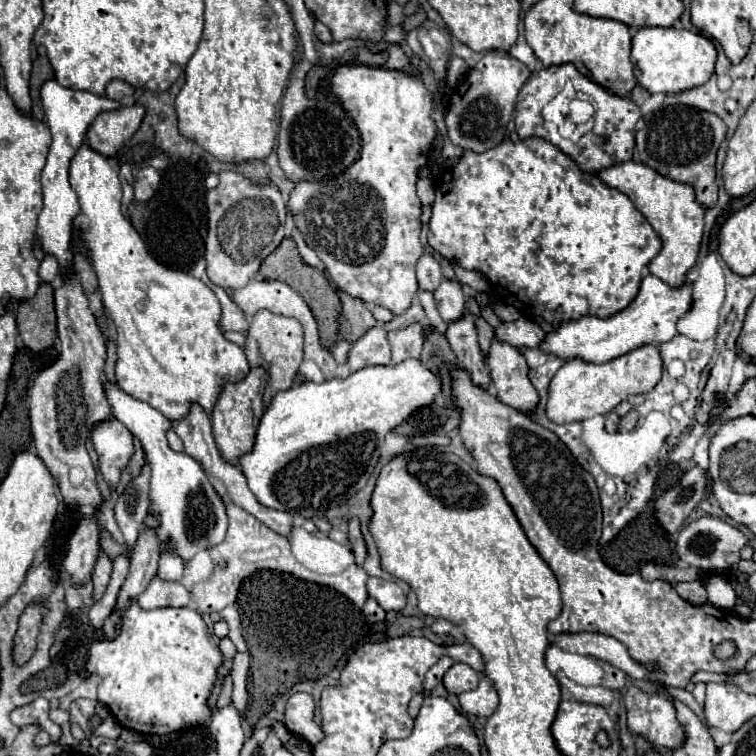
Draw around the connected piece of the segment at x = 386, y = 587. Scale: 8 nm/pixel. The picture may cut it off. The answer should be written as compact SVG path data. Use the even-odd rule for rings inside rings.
M371 577L367 583L367 591L369 597L377 599L377 603L385 609L385 611L403 611L405 603L407 603L407 595L403 593L403 589L393 583L393 581L385 581L379 577Z

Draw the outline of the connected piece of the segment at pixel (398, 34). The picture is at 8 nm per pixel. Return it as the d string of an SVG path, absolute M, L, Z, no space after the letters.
M399 25L389 27L389 29L383 33L381 41L387 41L387 43L403 43L403 29L401 29Z

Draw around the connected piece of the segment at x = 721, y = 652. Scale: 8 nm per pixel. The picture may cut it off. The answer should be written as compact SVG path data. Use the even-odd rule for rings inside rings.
M723 641L723 643L719 643L719 645L715 647L713 653L715 653L717 659L729 659L729 657L733 657L733 655L737 653L737 647L735 647L733 641Z

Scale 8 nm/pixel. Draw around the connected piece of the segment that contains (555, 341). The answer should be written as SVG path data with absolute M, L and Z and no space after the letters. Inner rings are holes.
M647 275L641 281L637 297L625 307L623 311L609 315L605 319L585 315L579 321L563 321L559 323L551 333L543 337L539 343L541 353L553 355L559 359L583 359L589 363L607 363L615 357L621 357L641 345L647 343L665 343L677 335L677 319L683 315L683 311L689 311L691 307L691 285L685 283L683 287L675 289L663 283L655 275Z

